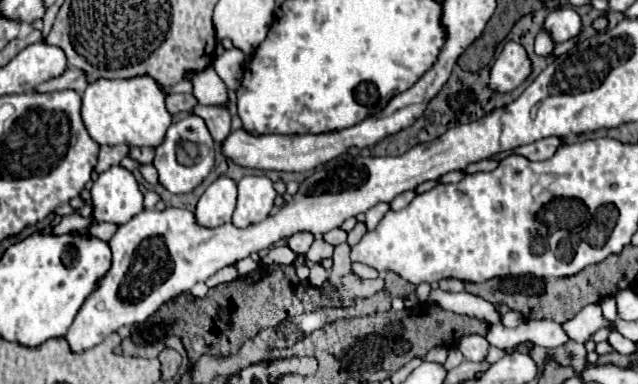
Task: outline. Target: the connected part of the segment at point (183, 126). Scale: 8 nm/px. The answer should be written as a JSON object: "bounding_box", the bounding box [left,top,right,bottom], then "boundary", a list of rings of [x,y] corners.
{"bounding_box":[154,116,214,194],"boundary":[[[200,116],[178,118],[166,132],[166,138],[160,146],[156,146],[154,166],[158,170],[160,184],[172,194],[192,192],[212,170],[214,166],[214,140]]]}

